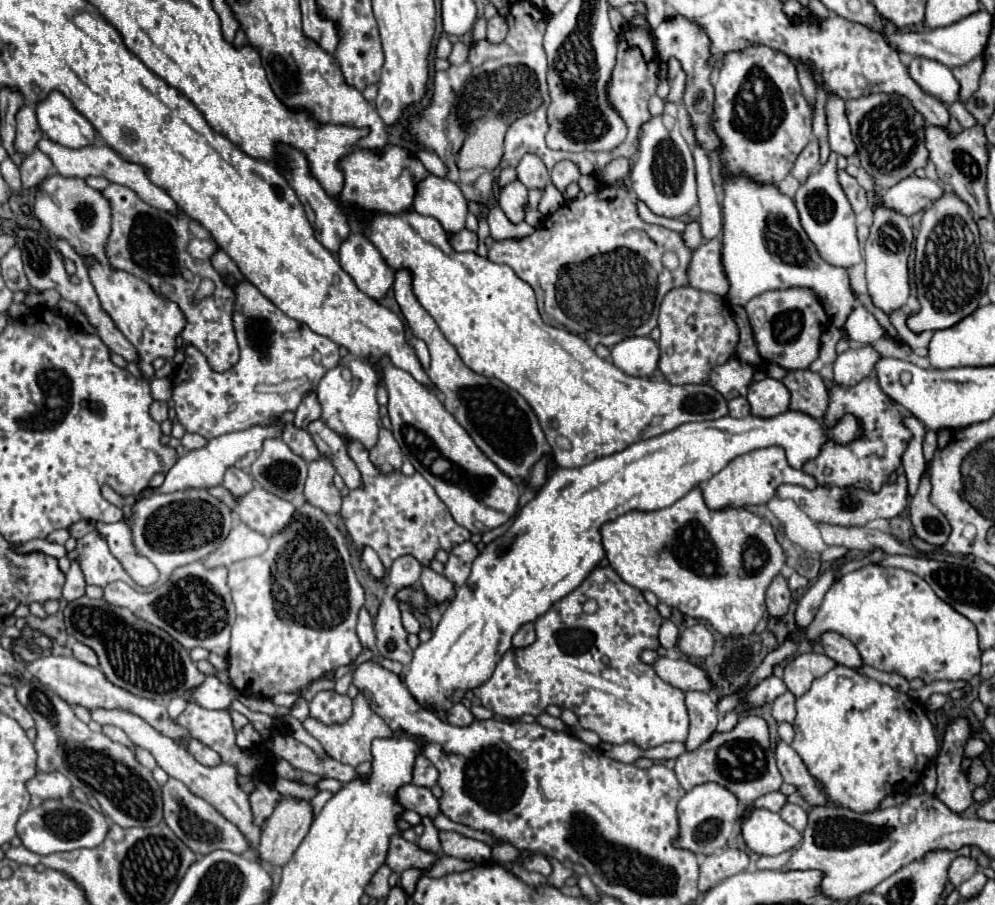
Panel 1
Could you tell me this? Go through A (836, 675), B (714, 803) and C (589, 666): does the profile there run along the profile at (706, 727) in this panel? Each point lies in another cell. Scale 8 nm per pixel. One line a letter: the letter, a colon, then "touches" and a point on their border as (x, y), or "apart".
A: apart
B: apart
C: touches (688, 717)

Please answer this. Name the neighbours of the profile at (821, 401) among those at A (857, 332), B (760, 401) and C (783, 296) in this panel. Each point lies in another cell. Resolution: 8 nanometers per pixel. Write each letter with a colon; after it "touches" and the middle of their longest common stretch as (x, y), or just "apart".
A: apart
B: touches (788, 392)
C: touches (799, 369)

